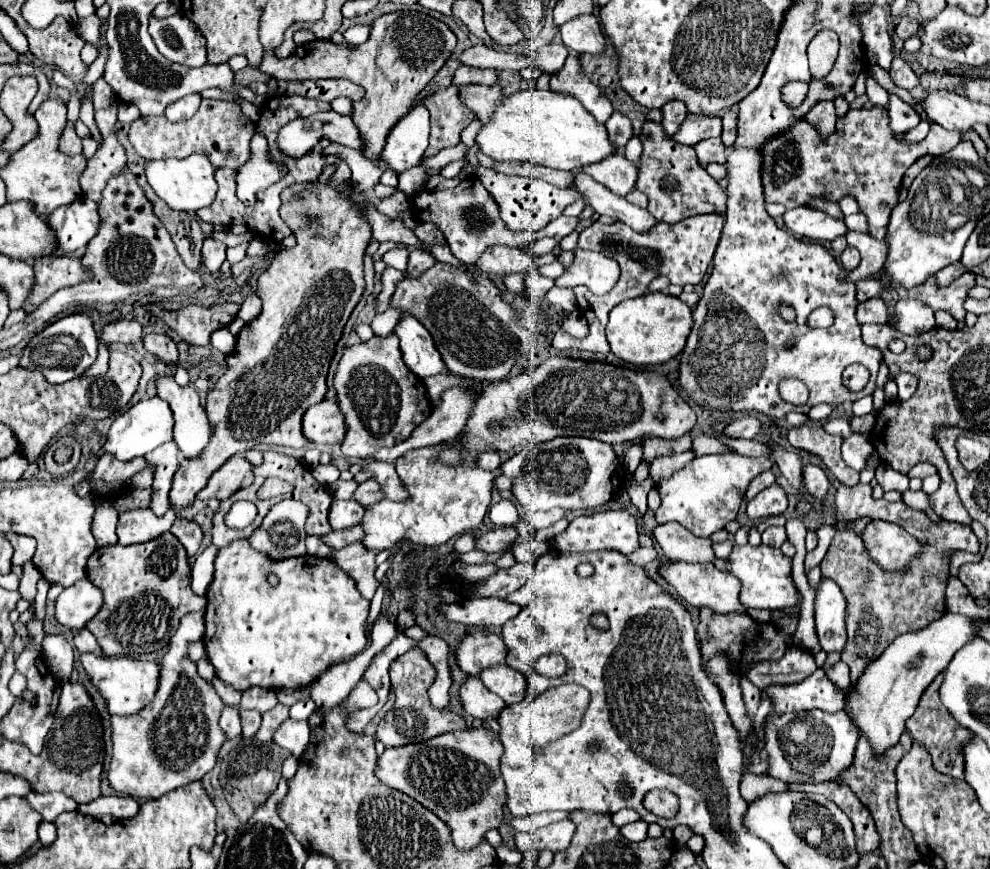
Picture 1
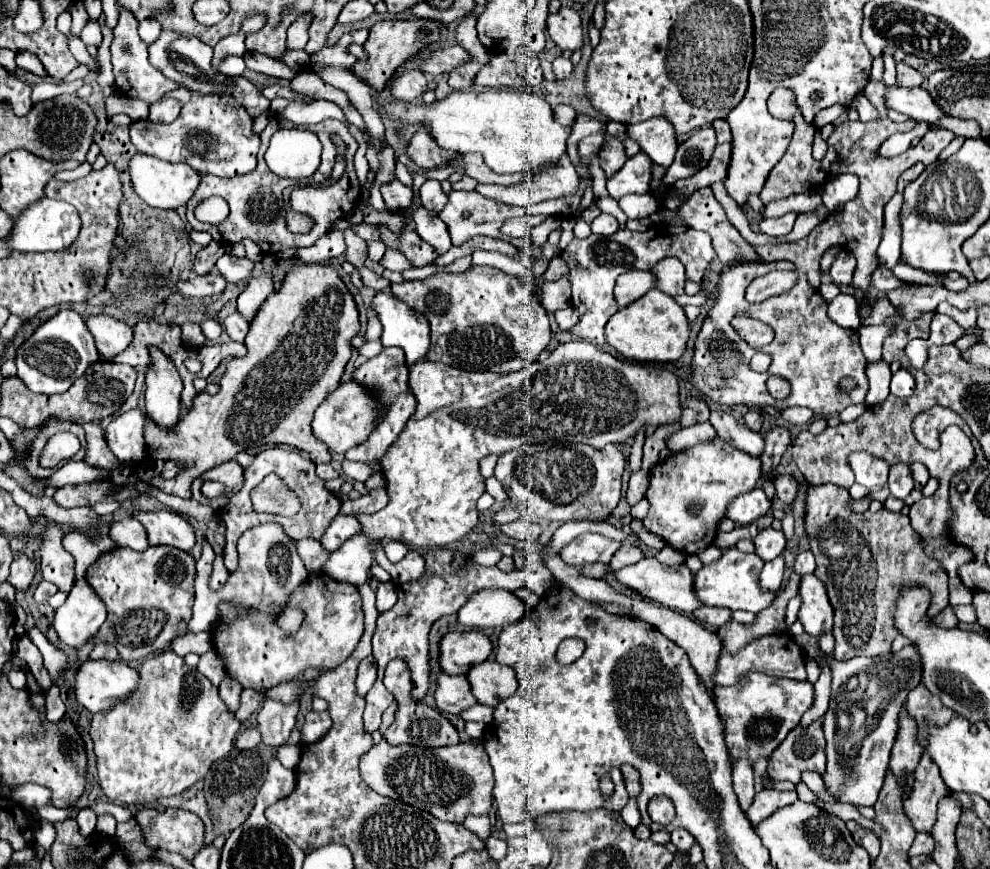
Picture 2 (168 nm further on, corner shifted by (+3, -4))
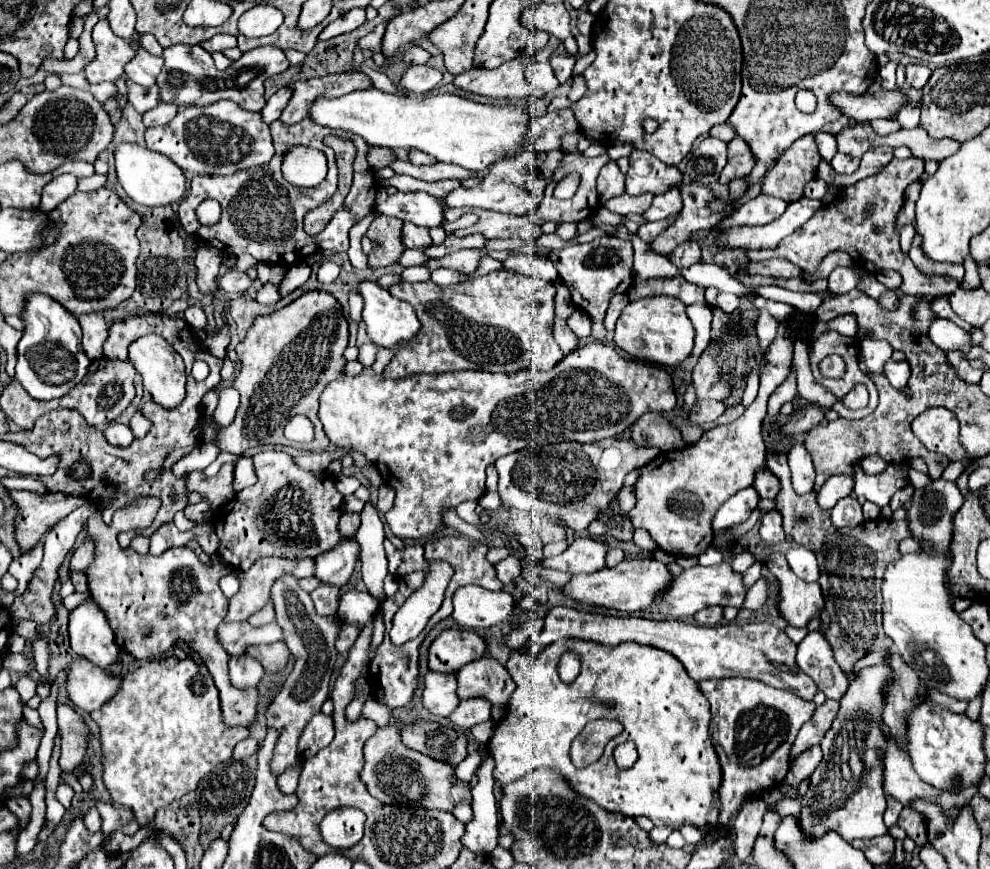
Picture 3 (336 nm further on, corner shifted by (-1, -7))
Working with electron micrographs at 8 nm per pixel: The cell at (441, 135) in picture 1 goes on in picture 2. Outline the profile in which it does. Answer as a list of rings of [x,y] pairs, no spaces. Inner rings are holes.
[[[418,128],[414,132],[406,152],[420,168],[434,168],[450,162],[456,156],[456,152],[446,152],[446,148],[438,148],[438,144],[430,140],[430,134],[426,132],[426,128]]]

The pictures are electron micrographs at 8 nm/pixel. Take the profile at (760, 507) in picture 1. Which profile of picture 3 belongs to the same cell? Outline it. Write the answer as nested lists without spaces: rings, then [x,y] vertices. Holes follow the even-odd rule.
[[[746,487],[746,489],[738,491],[714,515],[714,519],[712,519],[714,531],[728,529],[728,527],[734,527],[738,523],[744,523],[750,517],[750,513],[756,509],[758,501],[760,501],[760,497],[754,491],[754,487]]]

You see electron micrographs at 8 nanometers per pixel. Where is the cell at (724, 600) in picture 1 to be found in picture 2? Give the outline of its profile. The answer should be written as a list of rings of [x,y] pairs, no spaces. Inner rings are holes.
[[[642,558],[640,562],[626,566],[614,574],[622,584],[636,588],[642,596],[650,598],[654,604],[660,604],[660,606],[666,606],[666,608],[672,608],[678,612],[686,612],[686,614],[704,606],[704,604],[698,604],[698,598],[694,596],[694,572],[688,570],[686,564],[662,566],[654,558]]]

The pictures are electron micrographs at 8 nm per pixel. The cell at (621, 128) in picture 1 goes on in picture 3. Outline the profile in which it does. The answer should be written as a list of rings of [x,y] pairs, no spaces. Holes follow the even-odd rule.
[[[610,161],[602,167],[600,171],[600,177],[598,177],[598,197],[600,197],[600,203],[604,205],[608,199],[612,197],[618,197],[624,193],[624,175],[620,173],[616,161]]]

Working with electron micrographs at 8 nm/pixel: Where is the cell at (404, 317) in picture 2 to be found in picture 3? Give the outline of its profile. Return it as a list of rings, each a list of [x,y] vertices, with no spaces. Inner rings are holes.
[[[360,281],[356,285],[356,293],[360,293],[364,299],[362,319],[366,323],[366,333],[372,339],[372,343],[376,343],[380,347],[388,347],[388,349],[398,349],[400,341],[412,339],[418,333],[420,323],[416,319],[414,309],[410,307],[410,303],[392,297],[386,289],[382,289],[378,283],[372,283],[372,281]],[[384,343],[388,343],[388,345],[384,345]]]

